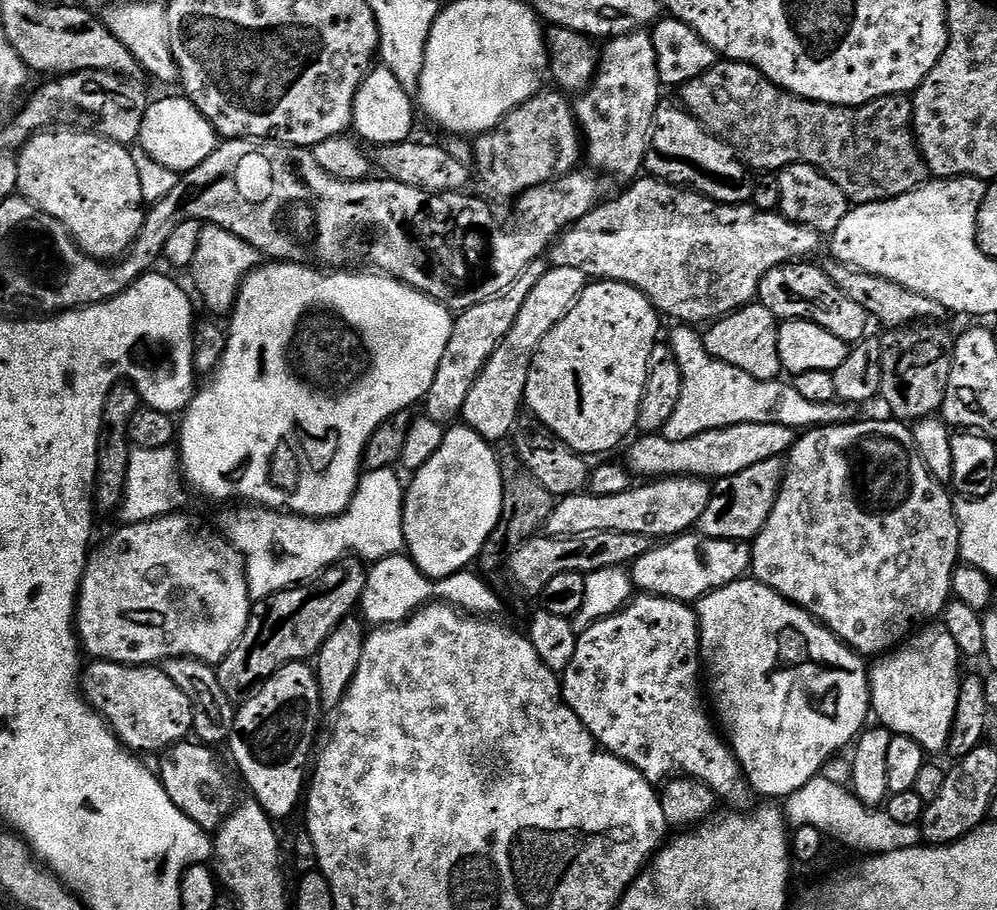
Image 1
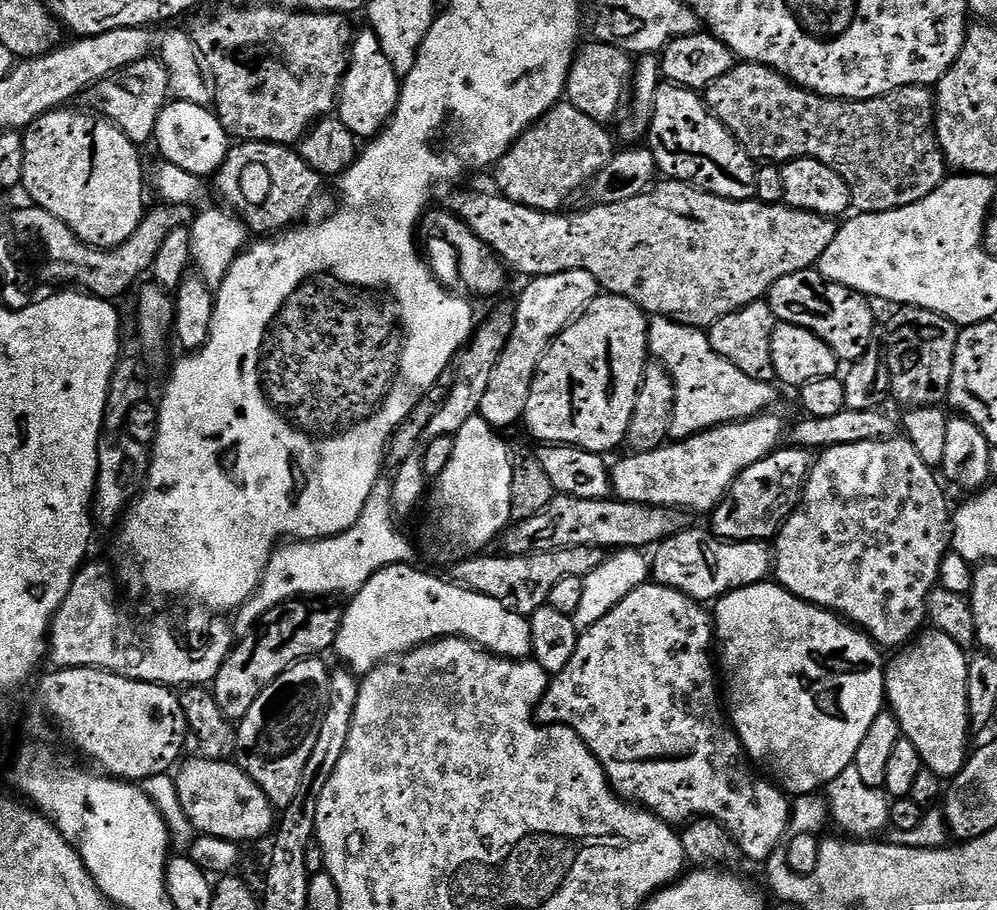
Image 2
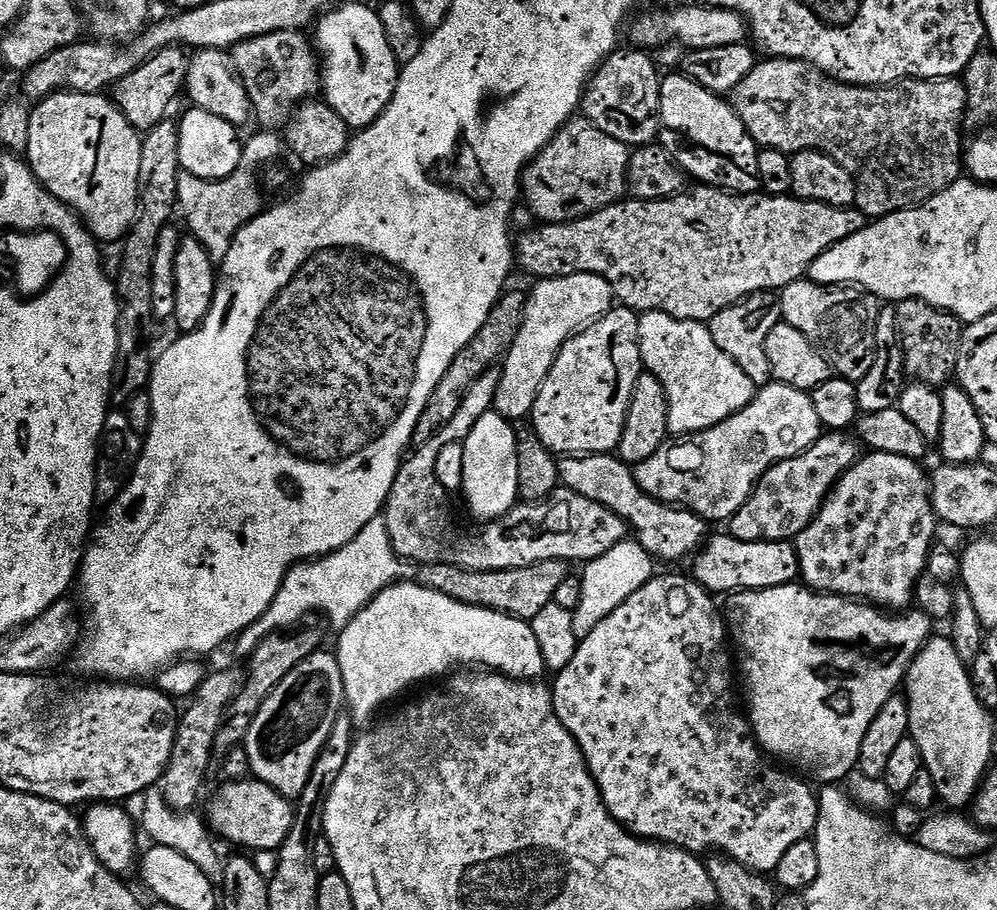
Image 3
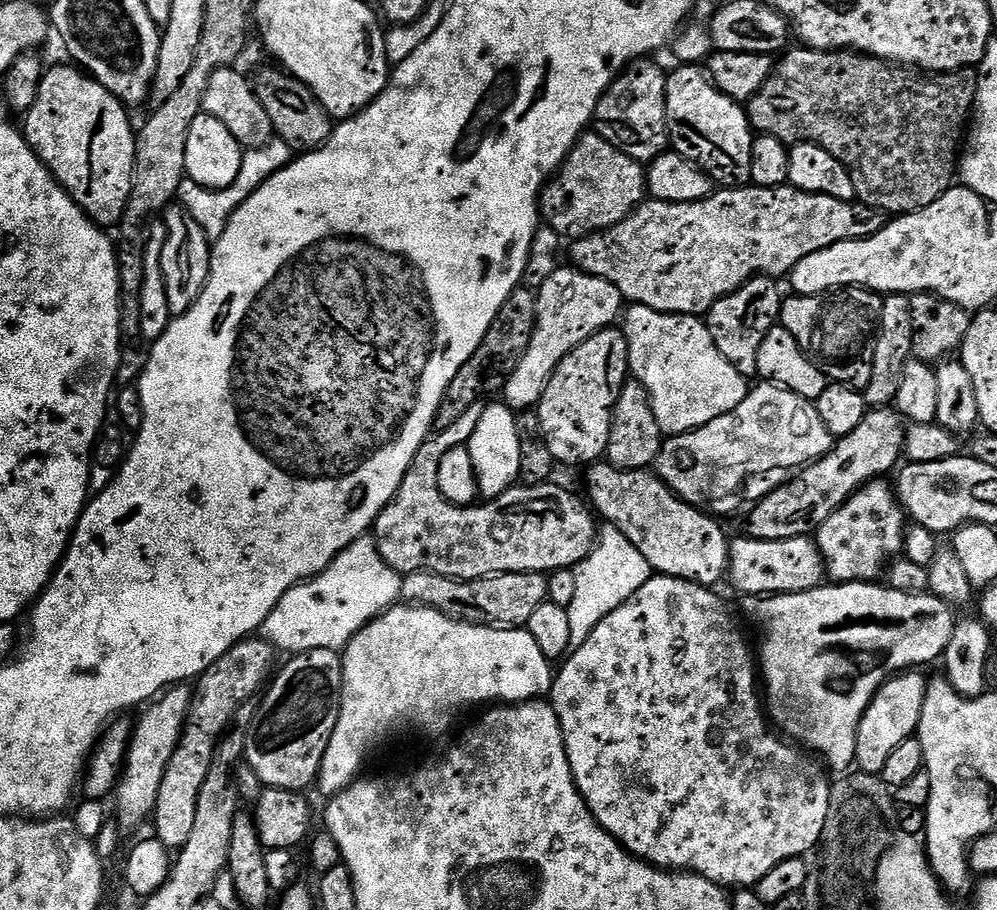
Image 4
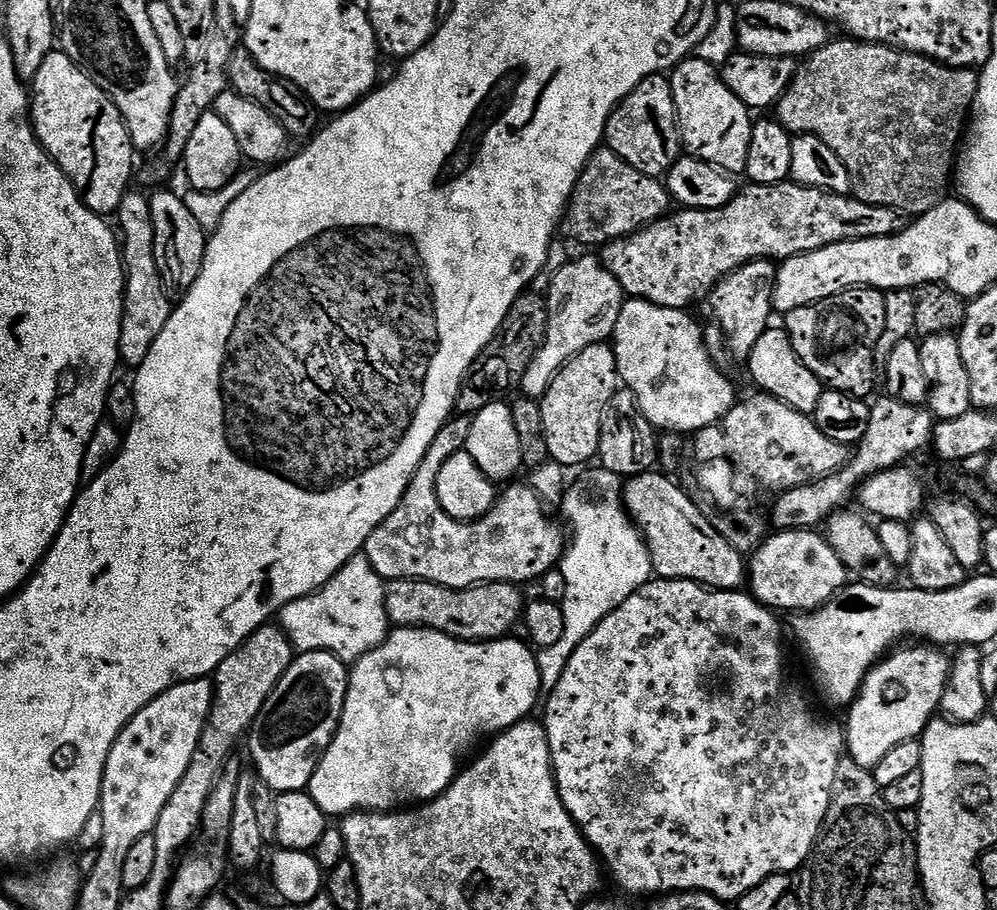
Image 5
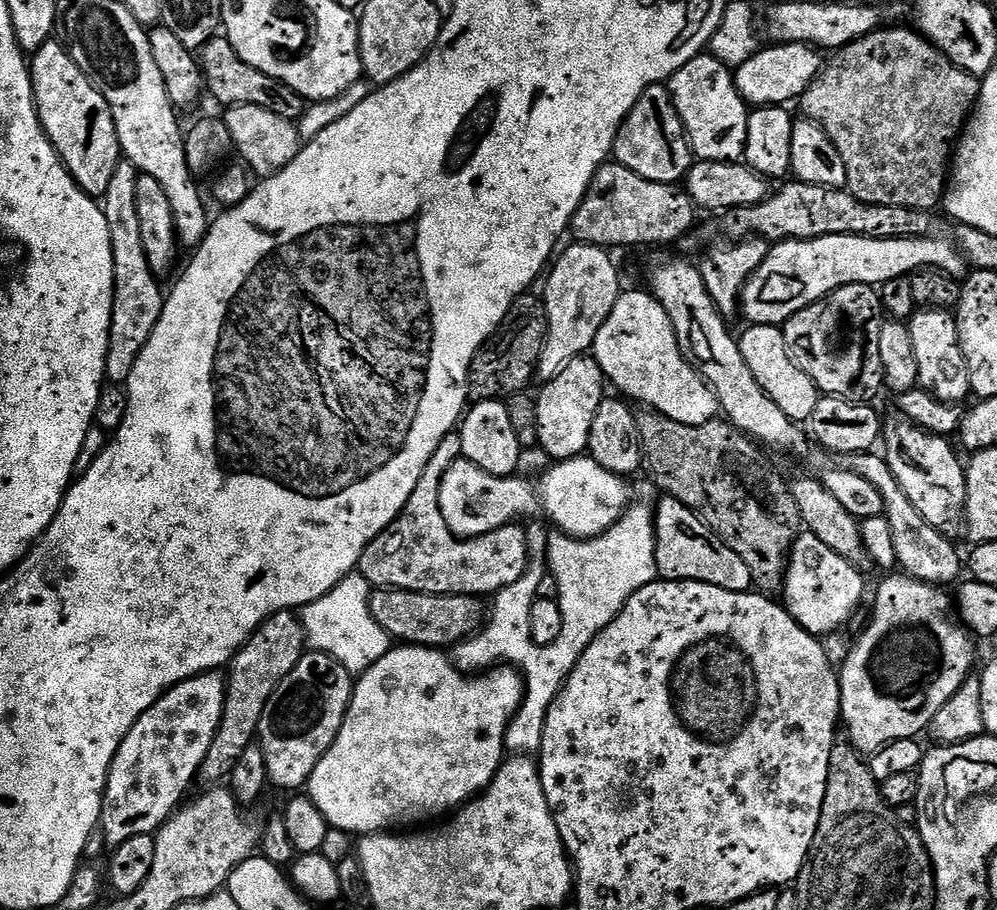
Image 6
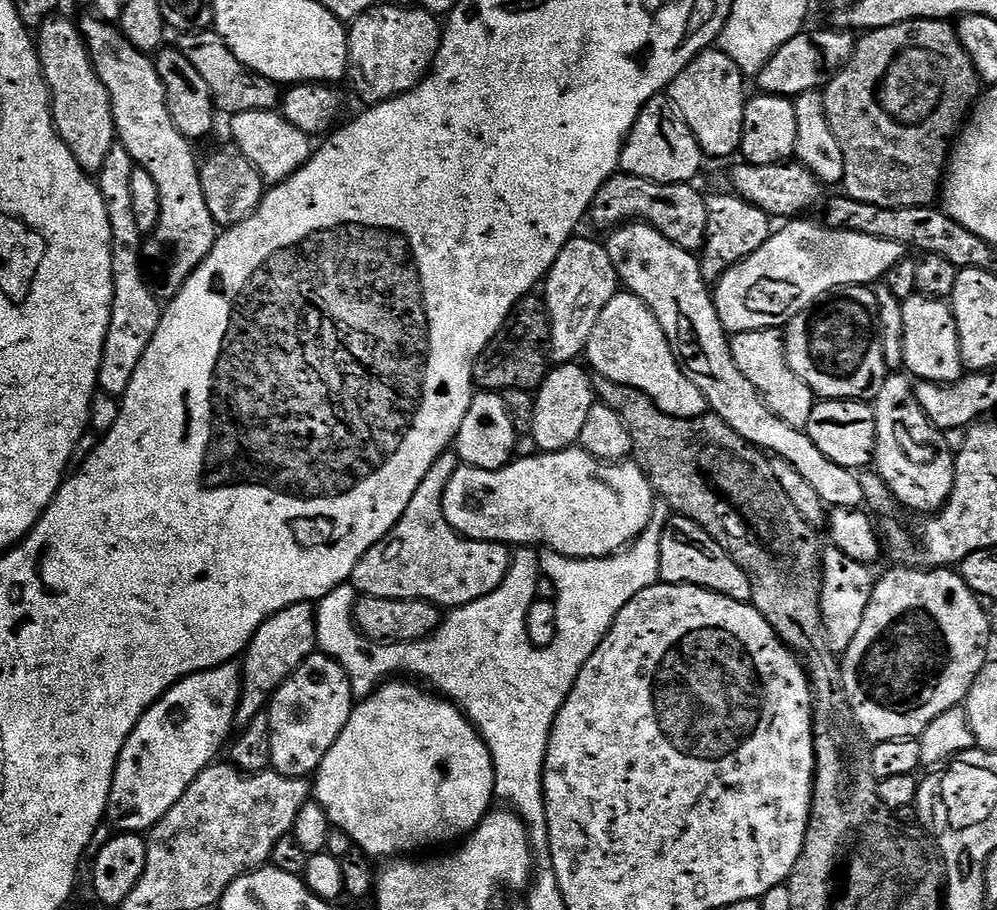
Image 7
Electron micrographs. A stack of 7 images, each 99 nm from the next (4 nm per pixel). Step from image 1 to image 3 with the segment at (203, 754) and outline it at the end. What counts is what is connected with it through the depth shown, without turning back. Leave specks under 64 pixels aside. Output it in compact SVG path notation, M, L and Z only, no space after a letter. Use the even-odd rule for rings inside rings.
M255 778L233 780L224 782L224 785L212 796L210 828L217 837L220 835L222 839L229 840L232 844L241 844L244 847L241 849L251 850L253 853L258 851L276 852L282 846L282 842L286 842L286 834L290 834L295 817L293 801L289 797L278 794L278 790L274 790L270 785L263 784L261 780Z

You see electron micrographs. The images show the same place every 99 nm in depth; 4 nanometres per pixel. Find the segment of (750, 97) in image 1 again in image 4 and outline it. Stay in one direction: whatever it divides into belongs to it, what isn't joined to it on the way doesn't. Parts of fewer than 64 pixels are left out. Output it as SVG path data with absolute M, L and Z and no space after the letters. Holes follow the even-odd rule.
M807 46L794 48L775 61L764 85L747 101L748 120L757 133L778 138L789 146L822 146L852 175L856 200L885 214L917 212L953 187L958 176L962 133L976 102L975 67L929 74L911 66L893 66L887 60L851 50L820 52Z

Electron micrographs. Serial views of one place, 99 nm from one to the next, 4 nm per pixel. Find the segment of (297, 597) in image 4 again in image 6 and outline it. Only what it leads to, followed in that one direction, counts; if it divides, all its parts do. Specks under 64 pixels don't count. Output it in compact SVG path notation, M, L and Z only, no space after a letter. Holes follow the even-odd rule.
M353 574L342 578L334 590L330 590L322 598L305 604L302 609L304 622L304 639L307 647L313 652L321 652L334 658L353 677L359 678L378 658L382 658L394 647L393 637L389 636L378 622L374 622L374 614L370 614L370 585L365 576Z

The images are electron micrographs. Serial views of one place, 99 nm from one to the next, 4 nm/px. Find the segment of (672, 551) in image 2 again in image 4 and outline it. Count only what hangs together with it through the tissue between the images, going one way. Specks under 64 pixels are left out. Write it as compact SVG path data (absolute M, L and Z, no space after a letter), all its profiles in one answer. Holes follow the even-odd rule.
M799 536L789 540L743 539L733 539L728 549L727 579L732 580L740 594L775 596L781 592L805 592L821 587L826 576L824 560L809 537Z

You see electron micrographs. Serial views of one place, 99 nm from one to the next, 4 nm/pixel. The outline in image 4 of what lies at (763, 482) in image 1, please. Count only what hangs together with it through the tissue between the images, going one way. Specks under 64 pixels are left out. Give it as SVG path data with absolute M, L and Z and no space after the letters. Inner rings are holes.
M891 407L869 410L858 430L839 437L821 460L814 460L799 469L793 475L796 476L793 480L778 485L753 506L748 516L747 535L754 540L811 537L822 526L822 522L826 522L834 510L841 508L857 489L870 480L885 477L886 472L901 463L905 427L900 413Z

